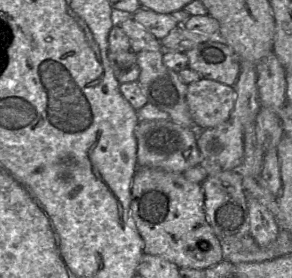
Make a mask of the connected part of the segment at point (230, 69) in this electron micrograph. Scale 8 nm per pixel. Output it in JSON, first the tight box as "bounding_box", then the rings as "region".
{"bounding_box":[185,37,240,87],"region":[[[219,37],[200,43],[185,53],[188,68],[198,72],[202,78],[234,87],[240,71],[240,61]]]}

